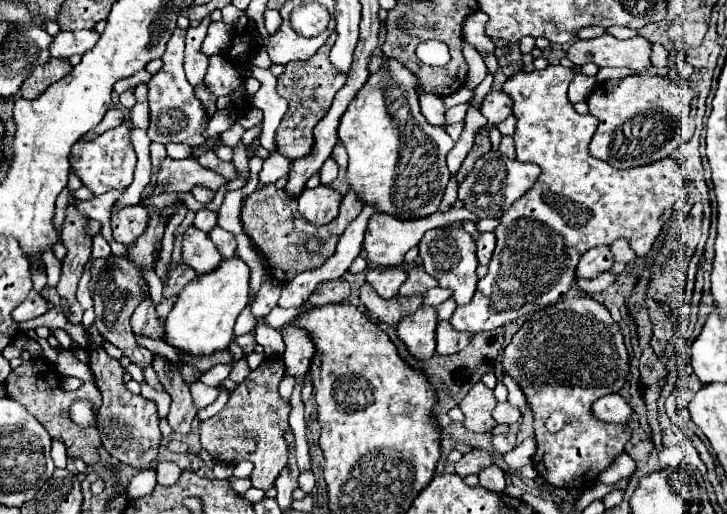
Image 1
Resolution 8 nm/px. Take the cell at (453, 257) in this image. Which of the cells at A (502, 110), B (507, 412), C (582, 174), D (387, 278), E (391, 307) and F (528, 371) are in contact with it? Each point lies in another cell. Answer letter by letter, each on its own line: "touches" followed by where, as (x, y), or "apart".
A: apart
B: apart
C: touches (473, 295)
D: apart
E: apart
F: apart

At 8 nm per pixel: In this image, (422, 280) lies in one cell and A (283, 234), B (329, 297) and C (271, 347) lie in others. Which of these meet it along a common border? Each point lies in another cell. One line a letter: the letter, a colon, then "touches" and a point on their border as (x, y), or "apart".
A: apart
B: apart
C: apart

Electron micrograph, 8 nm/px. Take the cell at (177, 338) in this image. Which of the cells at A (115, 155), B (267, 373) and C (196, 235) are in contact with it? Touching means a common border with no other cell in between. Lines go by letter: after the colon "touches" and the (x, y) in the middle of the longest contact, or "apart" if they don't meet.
A: apart
B: apart
C: touches (213, 270)

